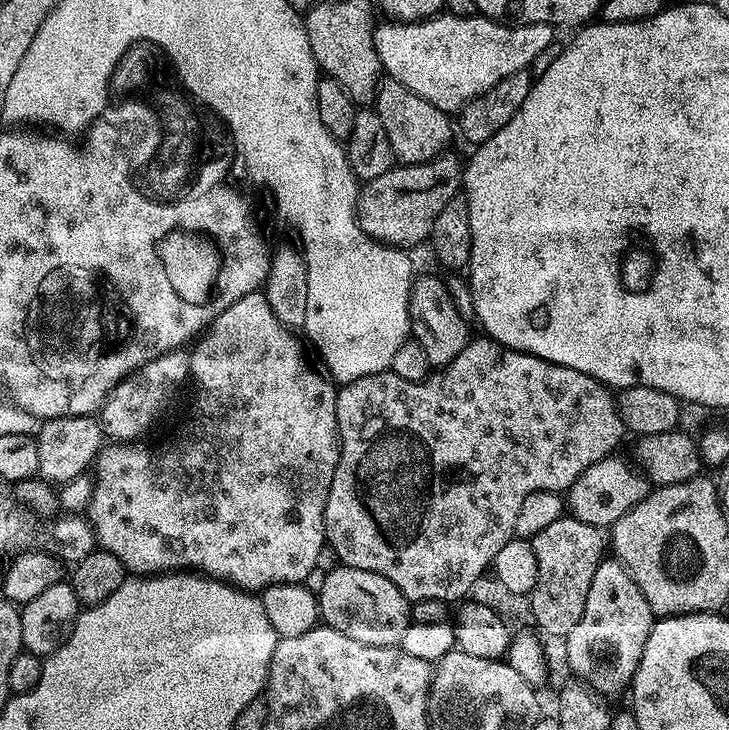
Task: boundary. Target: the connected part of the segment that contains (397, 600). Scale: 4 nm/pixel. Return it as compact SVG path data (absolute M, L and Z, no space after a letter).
M335 567L327 569L318 595L323 623L334 630L342 630L342 634L350 638L358 638L358 642L374 646L399 645L402 630L406 630L410 622L410 602L400 593L400 589L394 586L394 582L390 582L390 578L382 578L382 574Z

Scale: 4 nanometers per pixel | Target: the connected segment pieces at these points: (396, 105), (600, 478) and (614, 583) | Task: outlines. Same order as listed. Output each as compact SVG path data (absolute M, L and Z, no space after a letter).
M391 78L381 79L380 89L376 92L374 111L382 118L382 126L386 126L386 135L390 138L392 155L400 164L417 164L439 156L449 147L454 136L454 124L449 113L438 110L426 98L418 98L414 90L402 86L402 82Z
M613 454L594 462L590 470L586 470L573 482L571 488L567 489L568 496L567 511L575 520L586 522L590 526L601 530L607 529L622 514L626 514L634 506L648 497L650 491L650 480L639 467L637 469L628 460L623 460L620 454Z
M605 558L600 561L598 570L594 570L590 594L586 594L586 610L582 618L578 618L578 626L574 626L563 641L568 664L581 681L598 693L620 692L623 688L625 691L638 670L653 623L650 602L646 602L634 578L619 560Z

